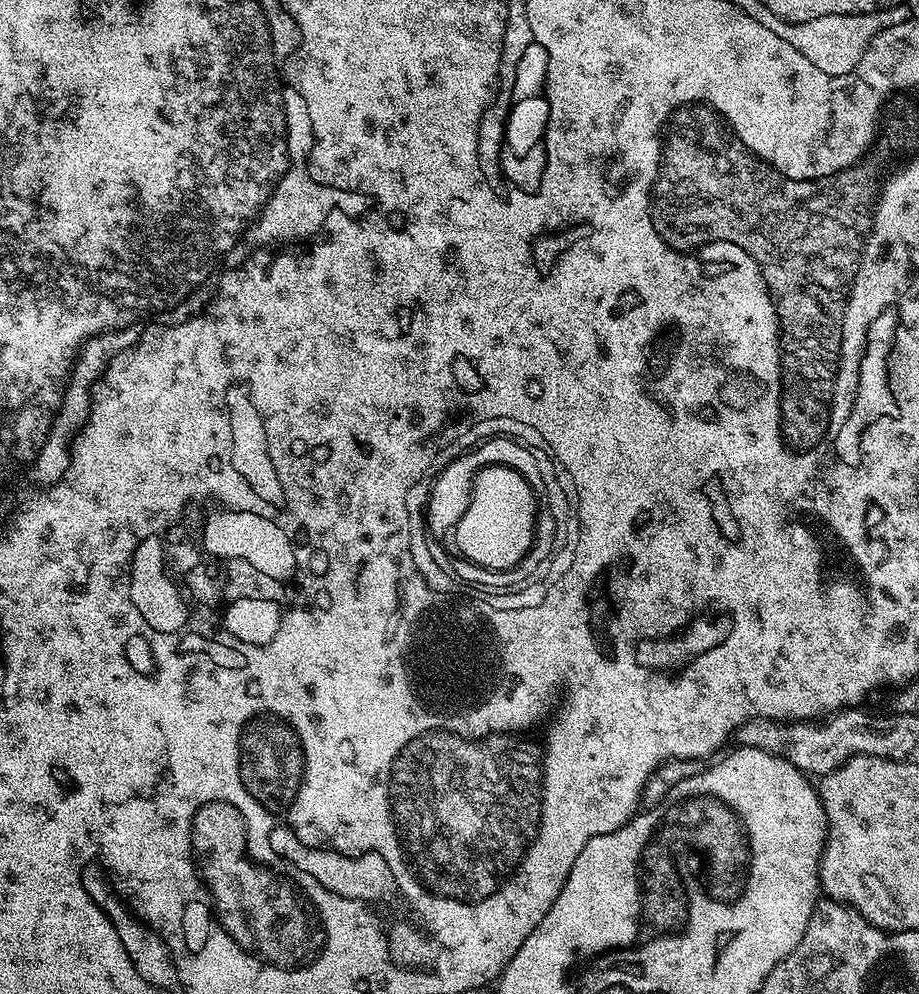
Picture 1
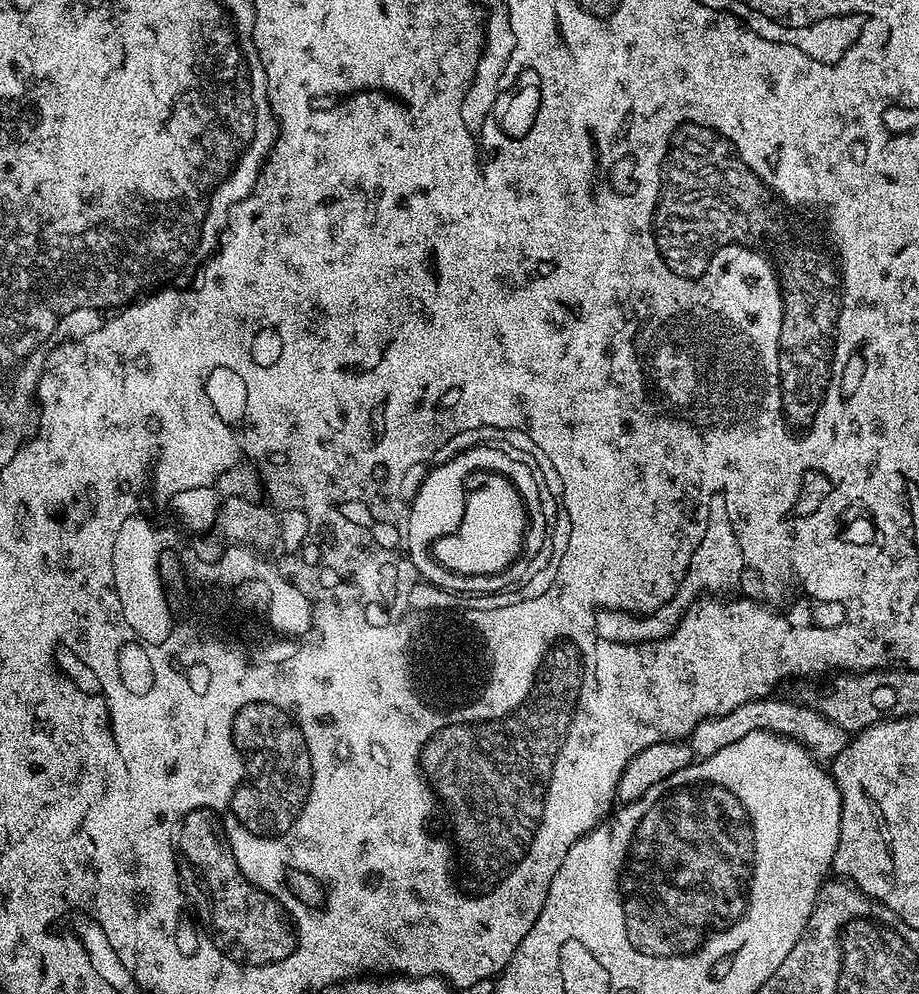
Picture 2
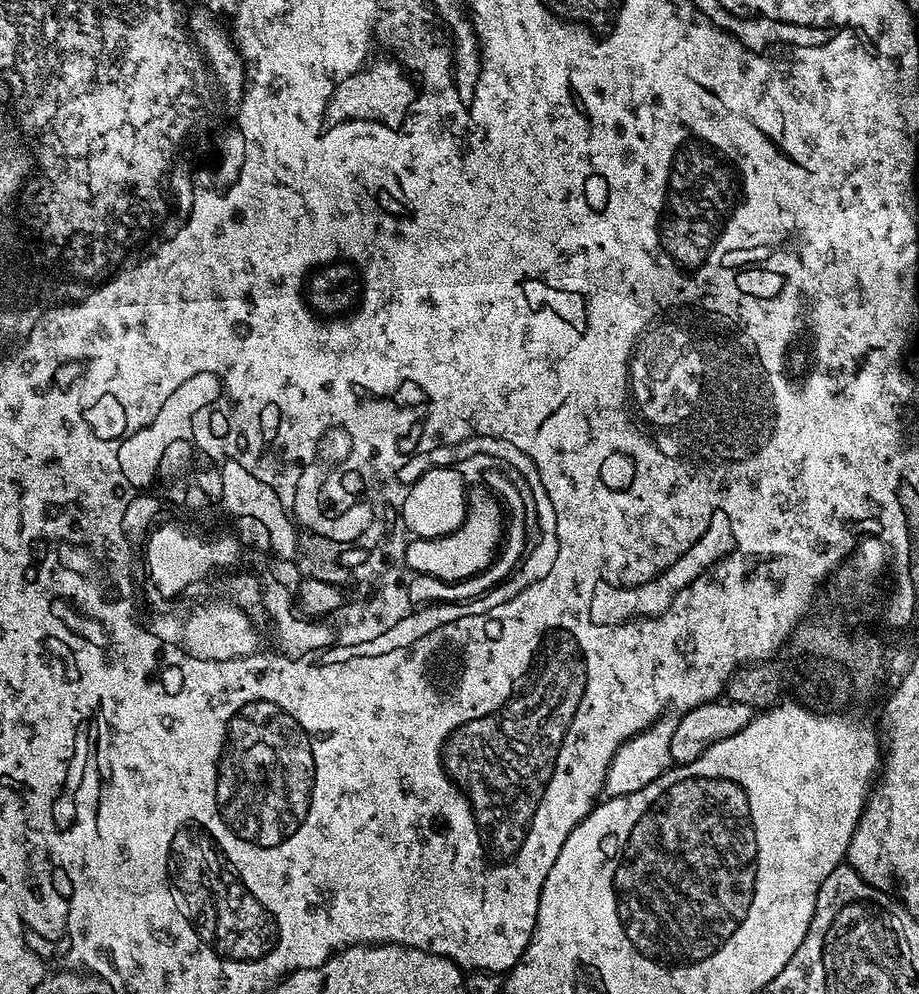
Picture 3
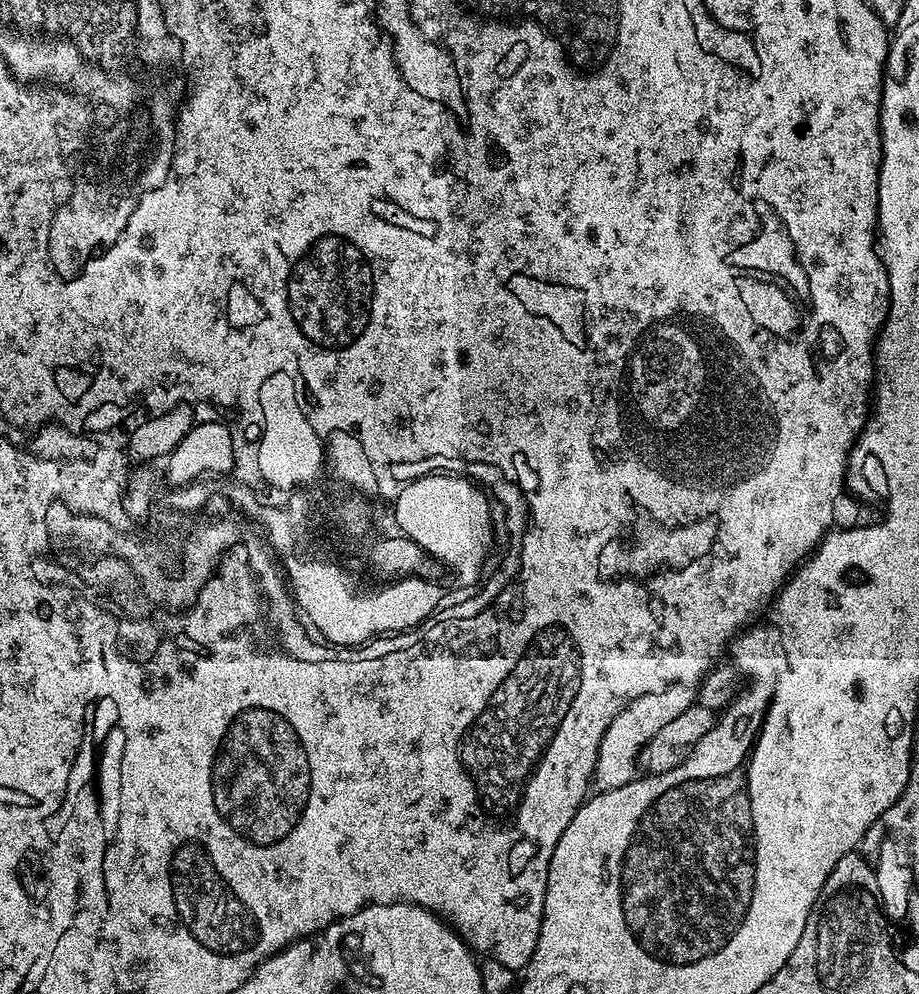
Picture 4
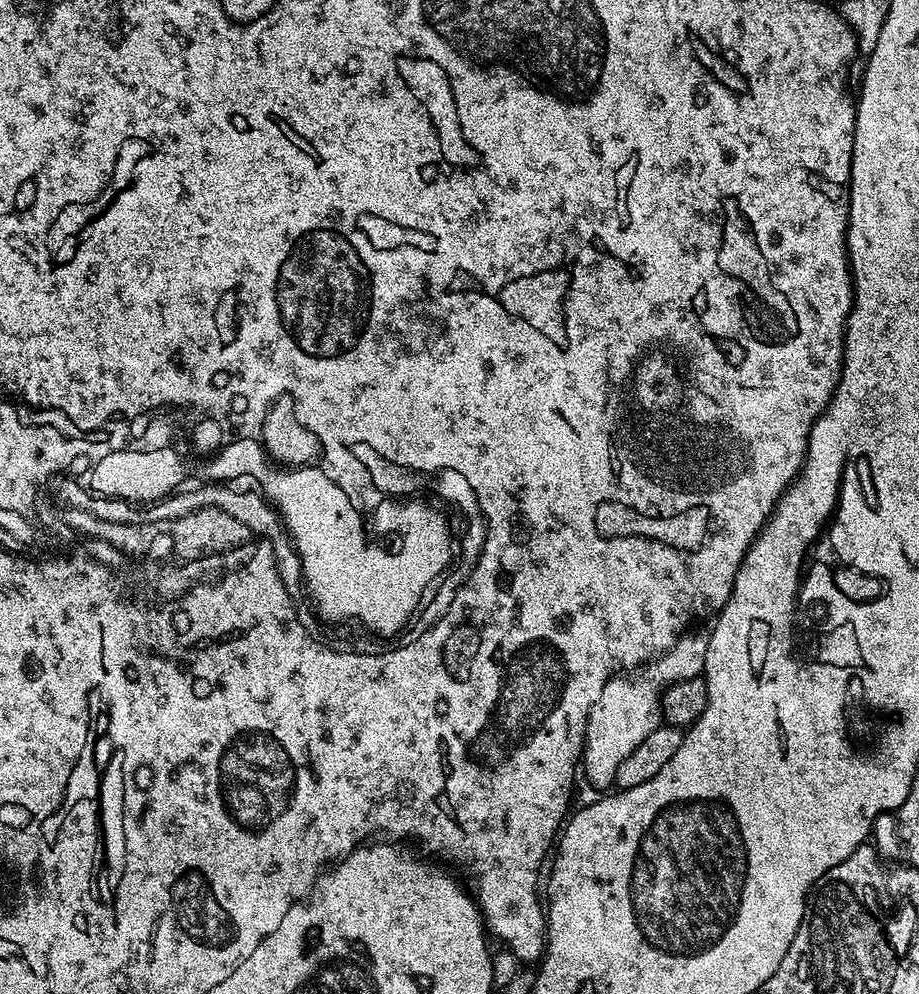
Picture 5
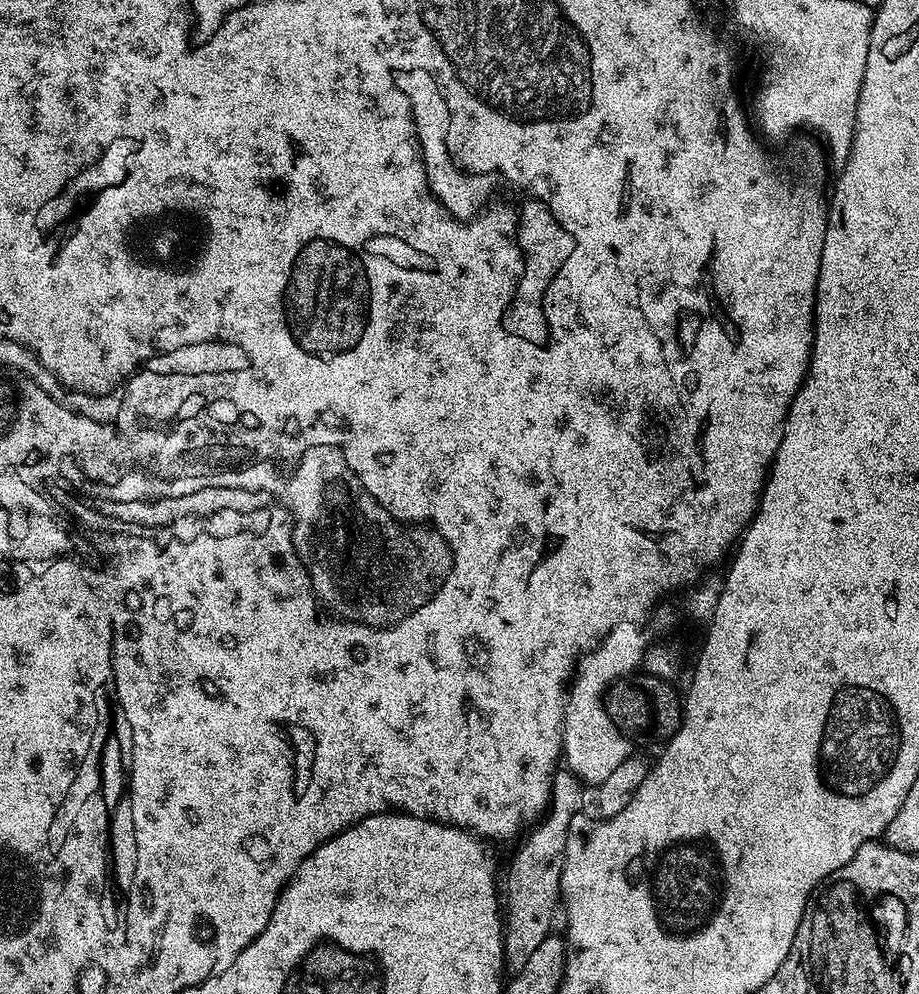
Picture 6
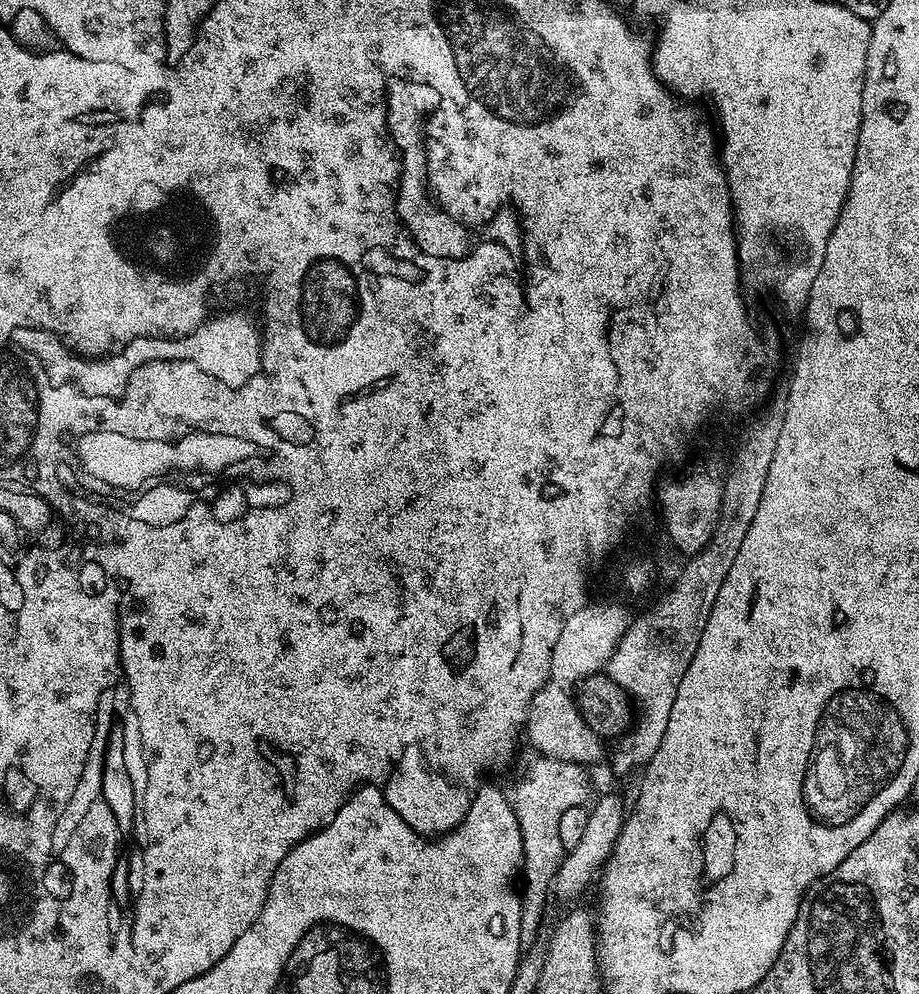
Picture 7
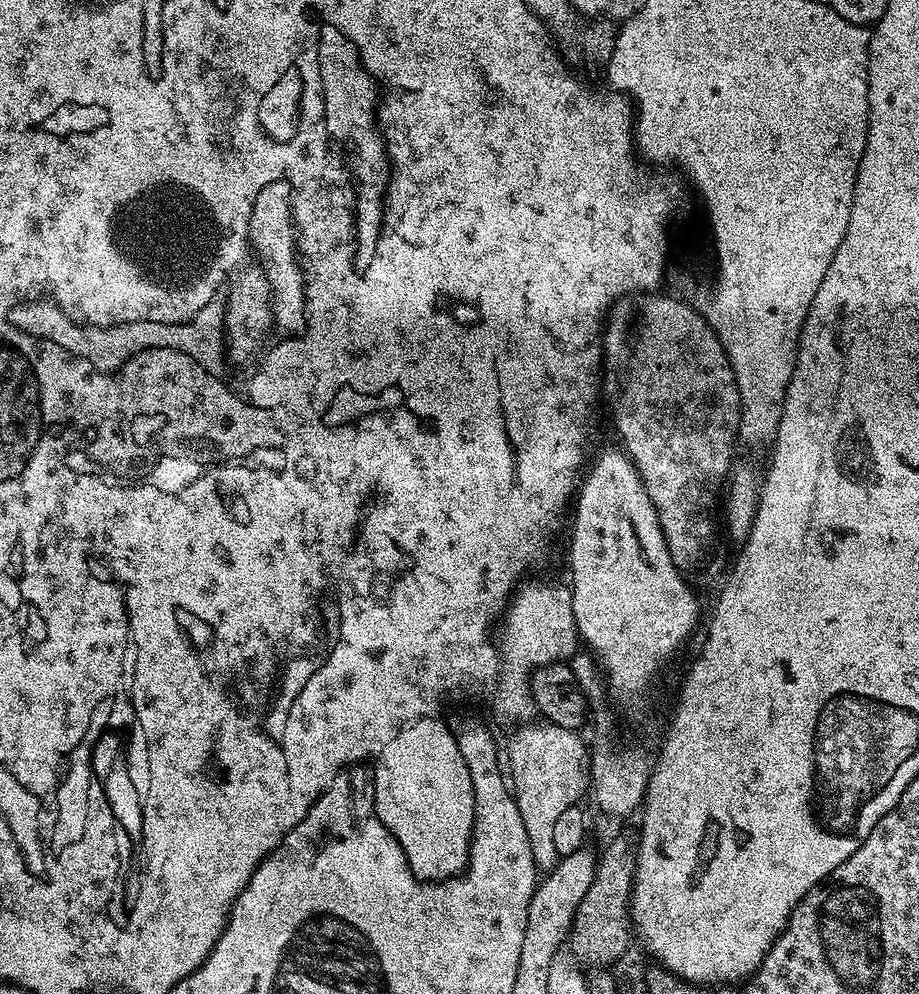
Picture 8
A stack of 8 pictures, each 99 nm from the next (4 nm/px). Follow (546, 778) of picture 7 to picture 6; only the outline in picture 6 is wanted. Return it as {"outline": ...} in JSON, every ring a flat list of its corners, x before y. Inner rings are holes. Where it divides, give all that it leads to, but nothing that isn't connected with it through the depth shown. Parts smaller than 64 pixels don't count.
{"outline":[[569,770,557,771,552,778,552,796,548,800,548,807,543,817,531,825,527,833,528,840,519,841,520,849,508,868,508,904,506,900,506,923,504,924,504,966,509,973,515,974,526,966,534,954,534,949,546,939,553,935,552,911,561,907,560,883,562,882,562,866,566,858,566,834,570,834,570,818,581,815,584,804,585,785,579,777]]}

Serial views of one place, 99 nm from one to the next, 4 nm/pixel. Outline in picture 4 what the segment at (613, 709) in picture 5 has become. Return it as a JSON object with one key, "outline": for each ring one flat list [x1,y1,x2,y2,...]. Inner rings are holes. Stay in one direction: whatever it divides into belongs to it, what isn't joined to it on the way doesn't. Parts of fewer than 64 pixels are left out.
{"outline":[[669,684,660,692,651,692,632,700,612,719,606,734,602,734,602,746,598,746,598,762,595,763,593,781,599,791,617,789,626,786,638,776,640,751,663,730,668,723,682,710,686,710,694,702,694,688,691,684]]}

